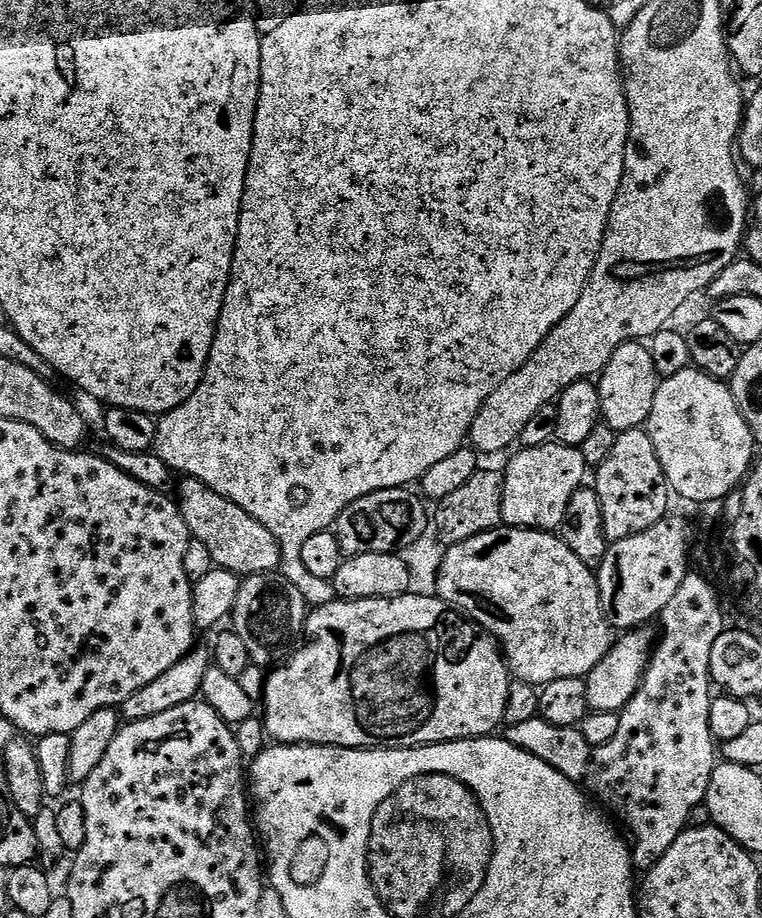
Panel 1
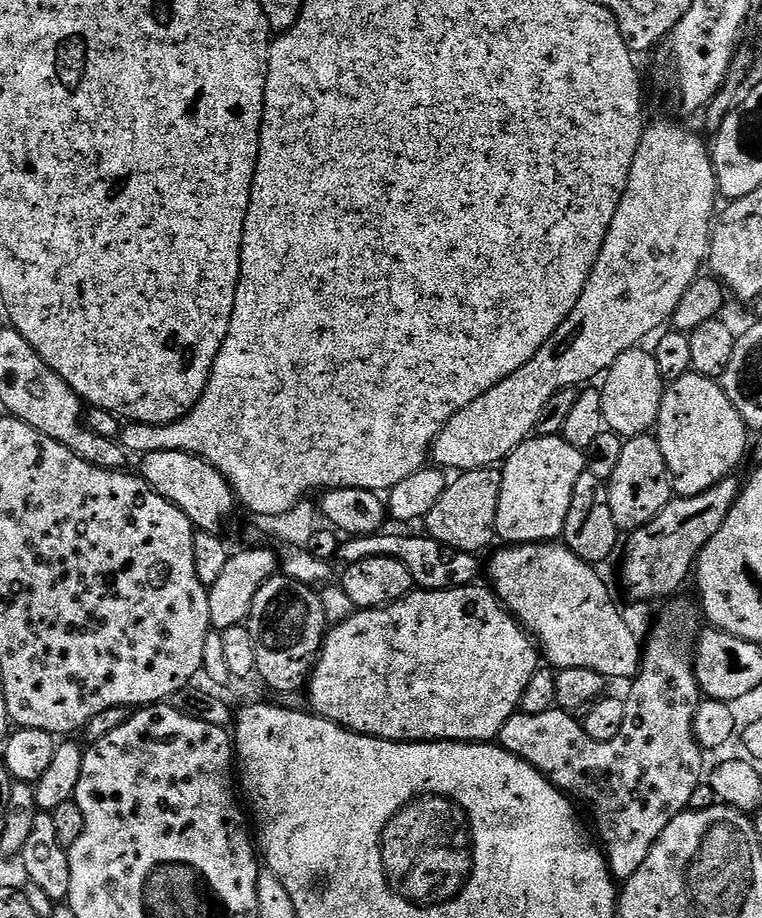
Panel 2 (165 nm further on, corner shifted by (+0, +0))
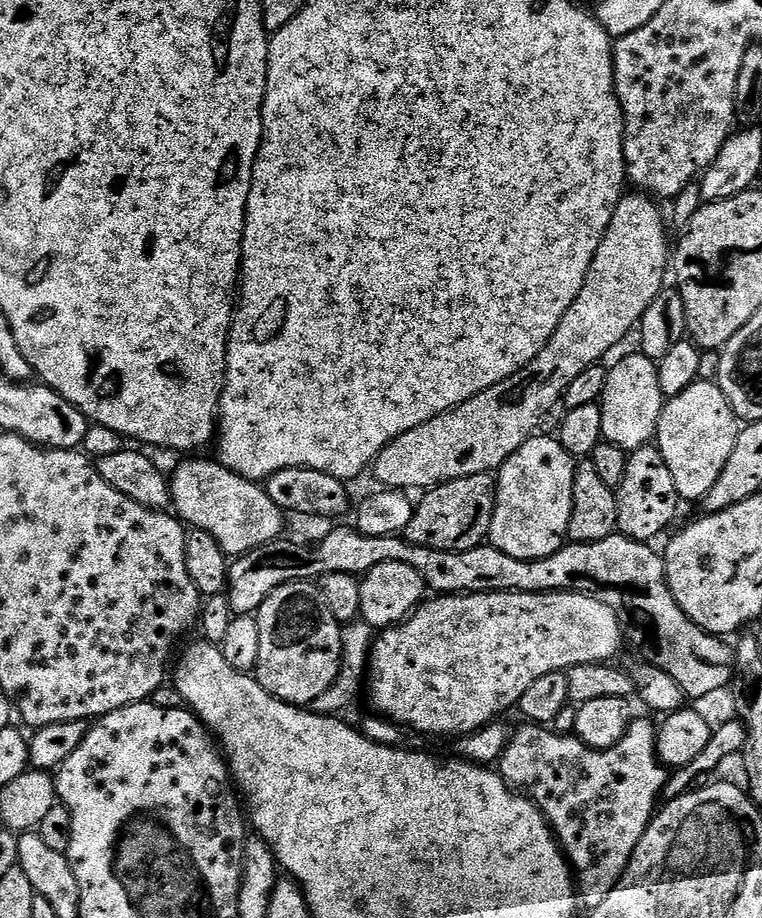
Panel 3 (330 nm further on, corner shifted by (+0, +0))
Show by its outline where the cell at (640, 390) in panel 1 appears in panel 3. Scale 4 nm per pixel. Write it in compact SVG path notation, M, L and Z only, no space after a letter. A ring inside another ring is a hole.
M624 356L613 368L607 369L606 386L599 398L600 413L602 414L602 437L616 448L621 448L624 454L651 445L656 438L656 427L666 403L666 397L659 385L657 361L648 356Z

